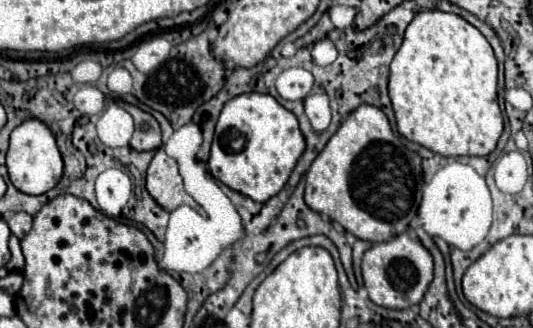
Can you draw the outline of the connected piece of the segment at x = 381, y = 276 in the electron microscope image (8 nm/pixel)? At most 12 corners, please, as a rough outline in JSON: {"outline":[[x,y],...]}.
{"outline":[[400,233],[364,253],[372,303],[408,309],[422,301],[434,259]]}

